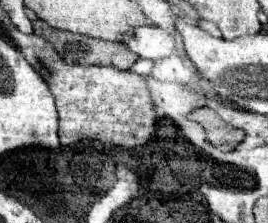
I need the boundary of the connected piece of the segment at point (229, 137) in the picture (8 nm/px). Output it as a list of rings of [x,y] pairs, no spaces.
[[[198,108],[188,118],[196,120],[198,124],[202,124],[204,130],[206,130],[208,142],[212,146],[220,148],[222,152],[234,150],[242,142],[242,138],[244,138],[244,132],[242,130],[234,130],[234,128],[226,126],[212,108]]]

